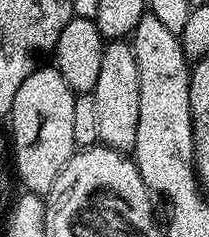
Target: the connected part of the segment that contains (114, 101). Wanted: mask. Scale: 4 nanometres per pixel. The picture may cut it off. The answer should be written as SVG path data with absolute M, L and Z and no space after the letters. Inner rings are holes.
M125 39L109 41L102 49L102 65L100 66L100 78L96 78L96 86L93 93L96 98L96 126L100 129L100 141L105 147L114 148L117 152L129 153L133 149L136 142L136 134L138 133L138 123L140 122L140 74L136 70L136 58L134 57L134 49Z

